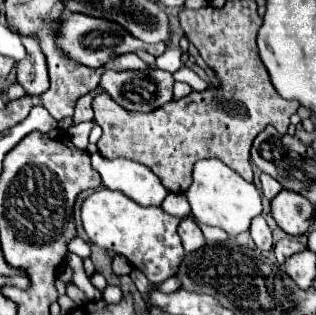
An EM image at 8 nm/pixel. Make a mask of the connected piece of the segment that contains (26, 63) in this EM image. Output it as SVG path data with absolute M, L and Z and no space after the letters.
M21 35L21 43L27 51L27 57L17 63L17 81L29 91L29 95L41 95L49 89L47 61L35 37Z

